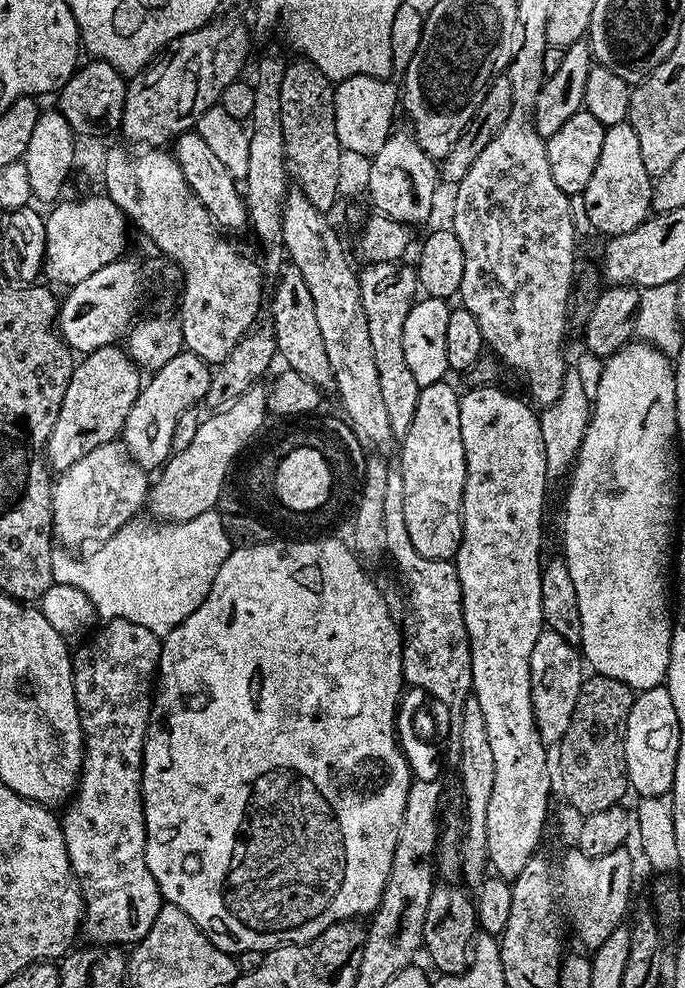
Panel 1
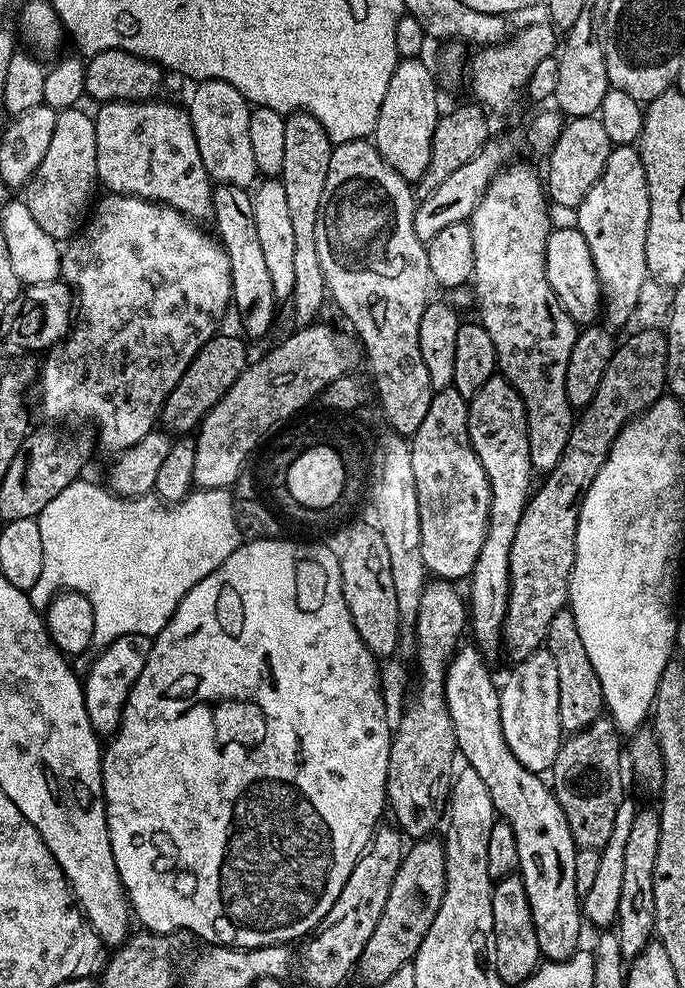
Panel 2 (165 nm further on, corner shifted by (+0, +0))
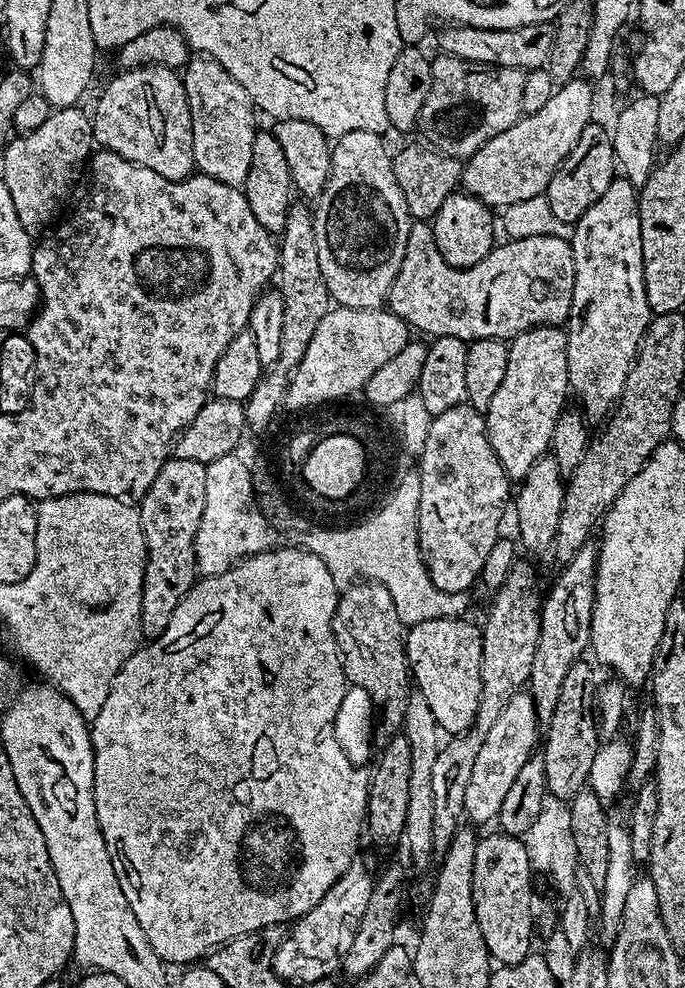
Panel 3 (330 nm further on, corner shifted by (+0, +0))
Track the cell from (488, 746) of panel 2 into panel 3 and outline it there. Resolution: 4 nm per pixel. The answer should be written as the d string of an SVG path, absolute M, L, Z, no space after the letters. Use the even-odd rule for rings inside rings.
M434 618L430 622L418 622L407 629L404 651L408 653L410 676L414 681L415 691L426 698L437 726L448 734L466 731L474 722L478 710L478 698L482 694L482 632L468 621L468 618Z

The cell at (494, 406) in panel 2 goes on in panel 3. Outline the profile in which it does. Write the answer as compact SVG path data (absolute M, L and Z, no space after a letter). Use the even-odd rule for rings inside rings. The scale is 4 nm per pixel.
M541 326L514 337L508 344L506 378L486 413L490 446L509 481L523 481L530 466L549 451L554 426L569 396L567 331L560 326Z

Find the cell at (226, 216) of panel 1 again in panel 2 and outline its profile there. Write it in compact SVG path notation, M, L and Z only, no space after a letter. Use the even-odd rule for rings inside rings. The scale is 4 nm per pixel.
M217 183L212 189L211 219L216 220L215 235L230 258L232 304L234 312L240 315L240 324L245 332L243 335L264 336L276 320L278 301L274 294L274 282L270 282L270 274L262 255L262 246L258 242L258 230L254 226L252 192L233 184Z

